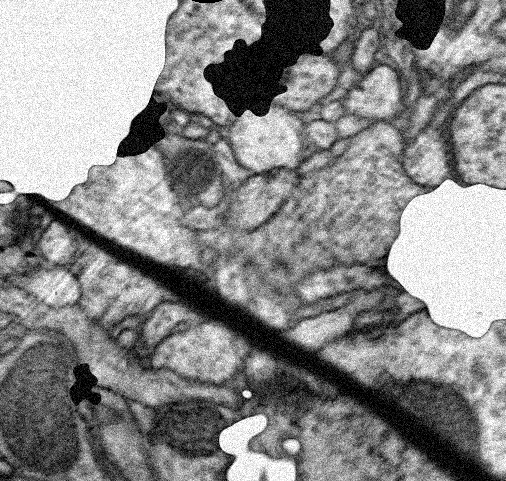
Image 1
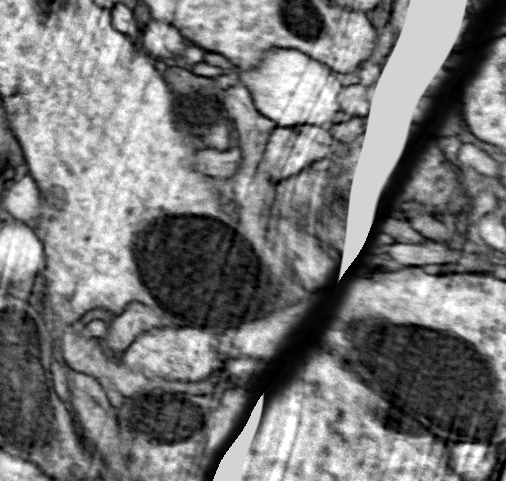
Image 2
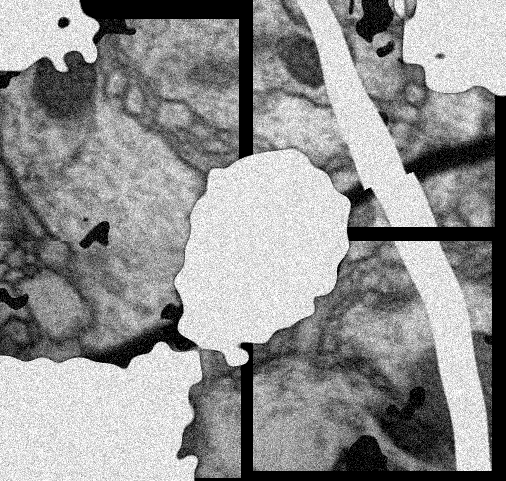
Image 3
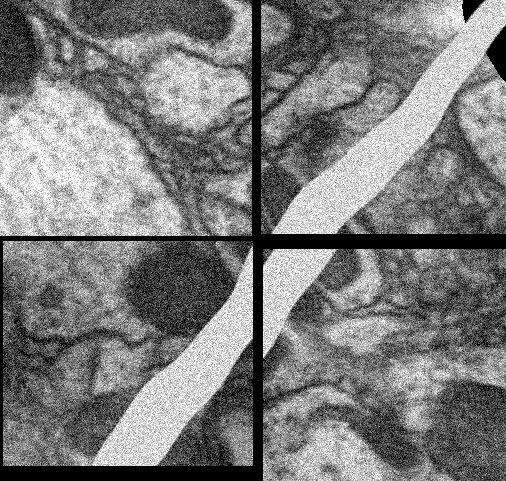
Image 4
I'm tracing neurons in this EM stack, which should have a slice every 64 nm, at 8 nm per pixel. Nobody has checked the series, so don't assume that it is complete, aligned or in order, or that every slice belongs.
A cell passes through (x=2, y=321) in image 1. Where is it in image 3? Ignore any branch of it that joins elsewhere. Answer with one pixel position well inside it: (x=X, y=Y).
(x=16, y=330)

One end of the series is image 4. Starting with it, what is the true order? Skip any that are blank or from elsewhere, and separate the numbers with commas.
4, 3, 2, 1

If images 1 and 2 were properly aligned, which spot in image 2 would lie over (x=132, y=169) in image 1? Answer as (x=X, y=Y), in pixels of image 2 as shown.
(x=136, y=103)

